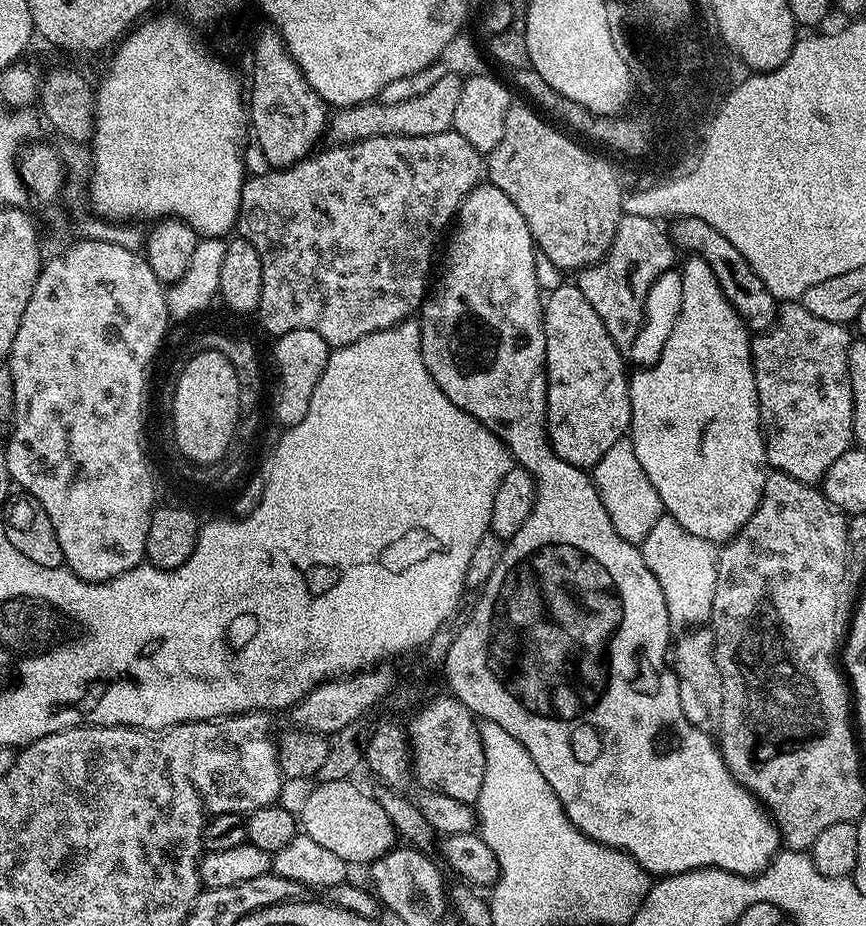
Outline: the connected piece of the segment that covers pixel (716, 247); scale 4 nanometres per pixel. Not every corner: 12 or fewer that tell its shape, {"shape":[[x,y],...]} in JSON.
{"shape":[[681,216],[673,245],[701,256],[753,333],[777,323],[778,302],[710,222]]}

